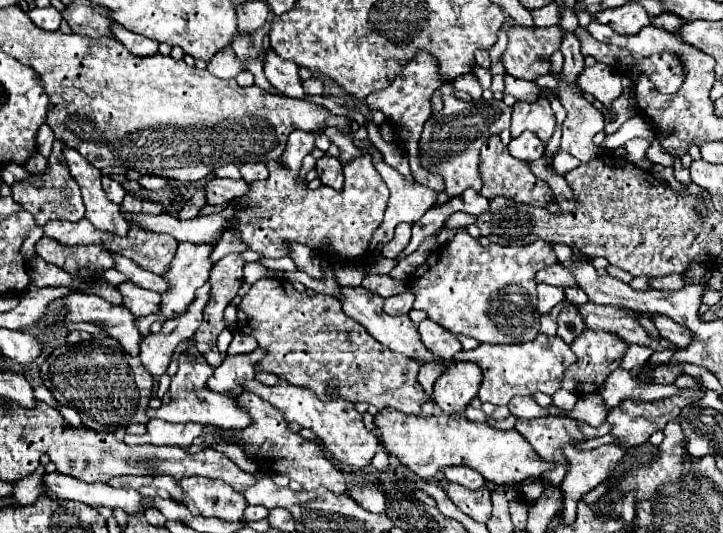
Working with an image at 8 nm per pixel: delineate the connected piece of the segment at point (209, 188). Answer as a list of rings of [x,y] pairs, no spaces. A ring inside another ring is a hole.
[[[211,179],[205,185],[205,197],[207,205],[225,205],[225,201],[231,201],[231,197],[241,197],[247,193],[247,183],[243,179],[231,181],[231,179]]]

